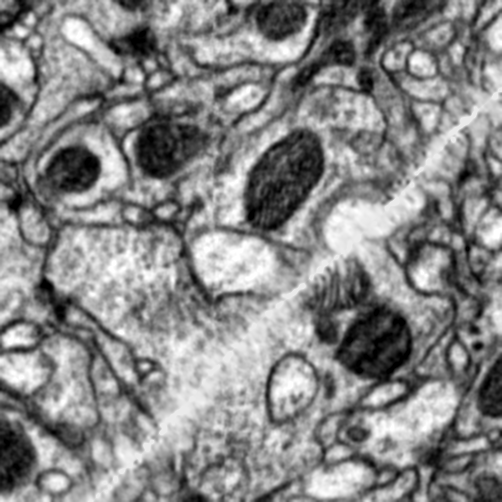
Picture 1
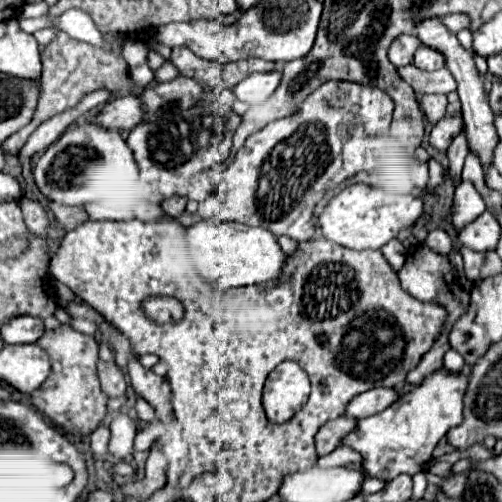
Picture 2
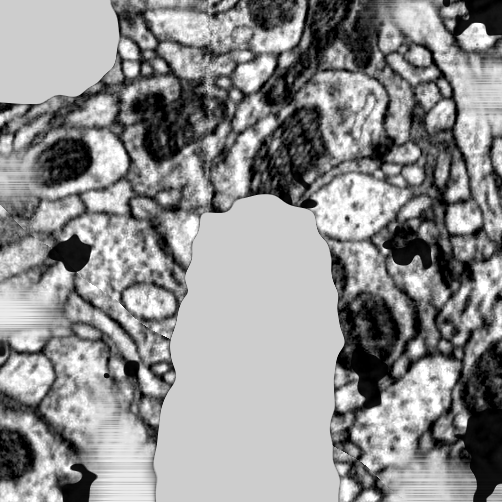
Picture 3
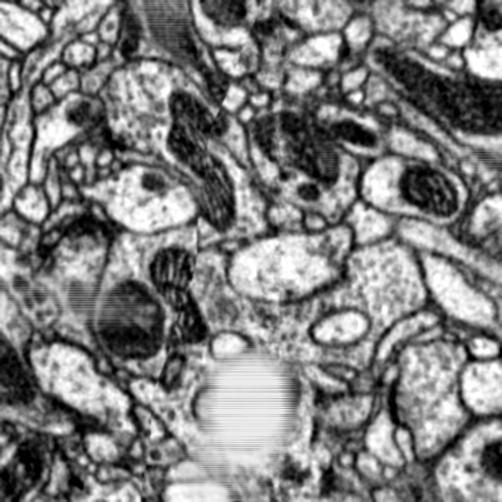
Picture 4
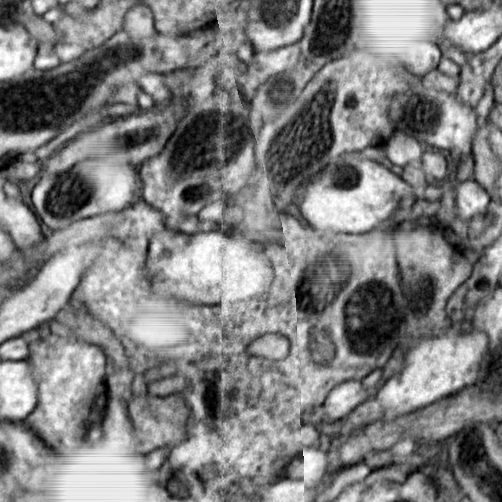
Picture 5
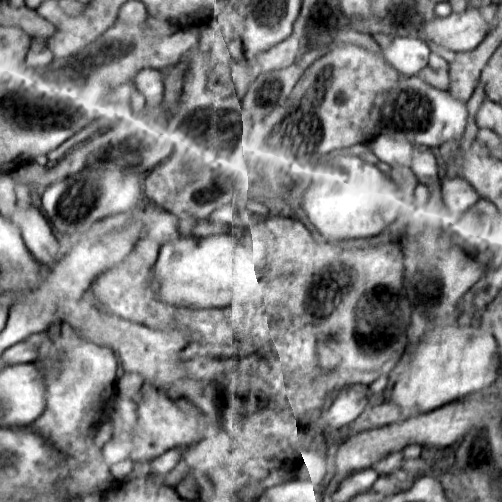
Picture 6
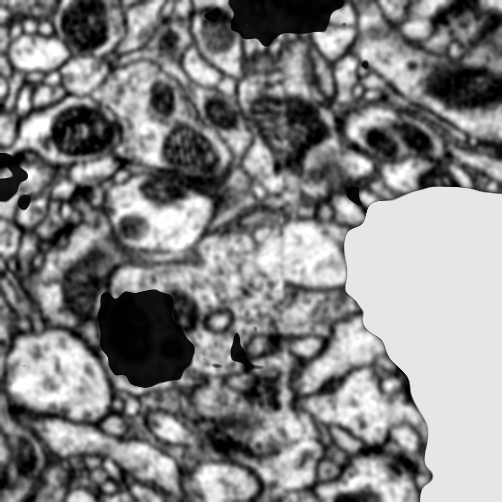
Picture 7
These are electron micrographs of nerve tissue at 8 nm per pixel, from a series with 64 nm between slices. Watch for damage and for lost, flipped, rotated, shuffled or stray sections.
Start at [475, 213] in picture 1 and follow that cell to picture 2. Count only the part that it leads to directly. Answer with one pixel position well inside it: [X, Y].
[468, 206]

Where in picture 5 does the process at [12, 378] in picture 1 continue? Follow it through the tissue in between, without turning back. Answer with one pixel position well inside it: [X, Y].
[9, 394]

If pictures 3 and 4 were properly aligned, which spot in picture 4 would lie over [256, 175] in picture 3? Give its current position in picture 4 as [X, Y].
[231, 200]

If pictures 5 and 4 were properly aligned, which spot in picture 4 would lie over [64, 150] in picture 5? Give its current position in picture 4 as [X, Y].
[436, 149]

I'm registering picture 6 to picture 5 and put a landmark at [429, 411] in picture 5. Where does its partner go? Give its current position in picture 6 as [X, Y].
[437, 416]

